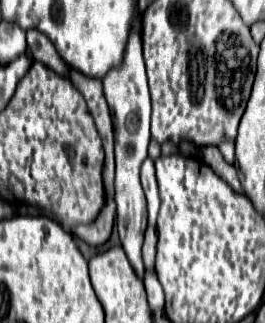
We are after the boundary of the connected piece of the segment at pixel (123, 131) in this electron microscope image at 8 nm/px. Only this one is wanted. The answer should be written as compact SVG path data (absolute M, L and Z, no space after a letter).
M135 17L133 31L127 43L125 59L119 69L111 69L103 77L105 87L105 99L109 103L113 125L117 127L115 135L115 161L117 161L117 173L115 173L115 201L117 201L117 229L123 243L123 249L137 273L137 277L145 277L145 263L141 257L143 247L143 235L147 227L147 201L141 187L141 165L147 159L147 147L149 147L149 123L151 123L151 95L147 85L147 73L145 73L145 61L141 53L141 39L139 39L139 23Z

